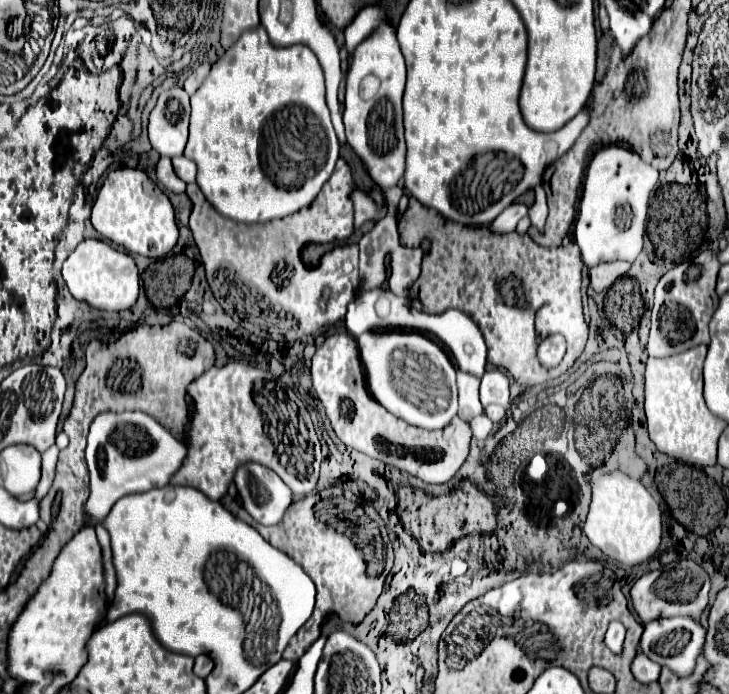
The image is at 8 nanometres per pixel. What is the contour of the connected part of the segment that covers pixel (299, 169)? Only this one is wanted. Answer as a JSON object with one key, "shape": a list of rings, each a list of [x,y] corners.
{"shape":[[[258,25],[242,33],[234,47],[226,49],[190,101],[190,137],[184,155],[198,165],[196,183],[220,215],[240,223],[280,219],[312,203],[330,179],[340,155],[340,143],[324,101],[322,67],[306,45],[274,47],[264,27]]]}

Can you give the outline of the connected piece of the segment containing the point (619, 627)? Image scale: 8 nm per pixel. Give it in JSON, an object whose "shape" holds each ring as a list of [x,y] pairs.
{"shape":[[[613,621],[609,624],[605,633],[604,642],[606,646],[614,653],[619,654],[623,648],[625,637],[625,627],[618,621]]]}

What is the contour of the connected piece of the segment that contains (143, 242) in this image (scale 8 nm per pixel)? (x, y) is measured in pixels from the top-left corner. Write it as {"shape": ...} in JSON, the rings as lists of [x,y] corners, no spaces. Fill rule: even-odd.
{"shape":[[[120,167],[106,175],[92,207],[92,225],[104,239],[152,259],[166,257],[178,241],[172,203],[142,169]]]}

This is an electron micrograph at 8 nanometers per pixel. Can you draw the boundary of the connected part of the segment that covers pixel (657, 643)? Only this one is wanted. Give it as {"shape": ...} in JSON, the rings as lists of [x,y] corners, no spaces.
{"shape":[[[668,617],[668,619],[654,619],[644,625],[640,649],[646,653],[652,661],[660,663],[662,667],[668,667],[678,677],[690,677],[694,673],[696,661],[702,655],[706,629],[702,625],[702,619],[690,619],[690,617]]]}

